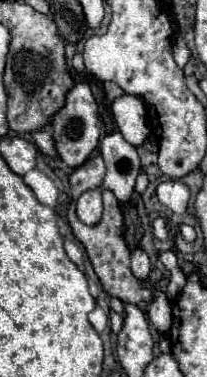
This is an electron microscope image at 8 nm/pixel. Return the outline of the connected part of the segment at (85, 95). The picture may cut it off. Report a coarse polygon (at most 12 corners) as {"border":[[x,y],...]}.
{"border":[[77,82],[51,130],[59,158],[77,168],[99,144],[97,102]]}

